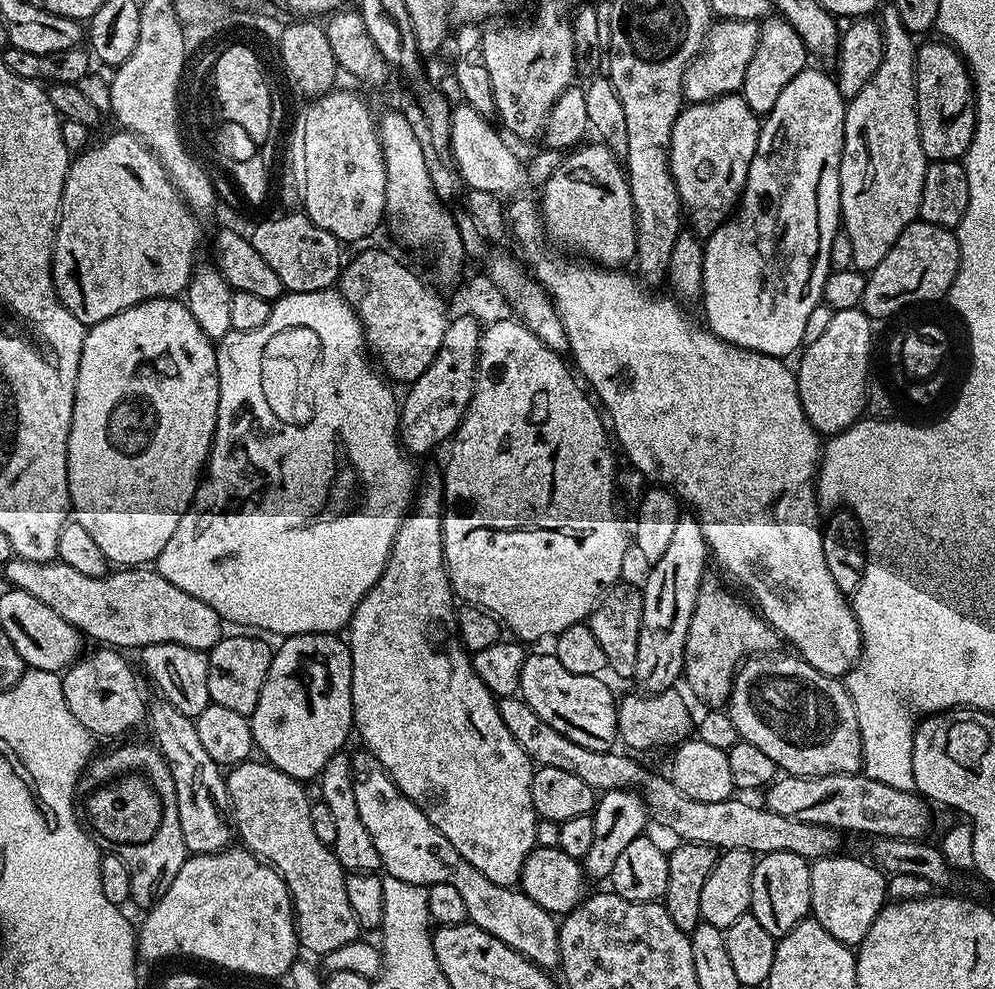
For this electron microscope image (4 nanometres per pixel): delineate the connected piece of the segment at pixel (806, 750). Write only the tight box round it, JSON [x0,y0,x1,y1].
[726,654,864,776]

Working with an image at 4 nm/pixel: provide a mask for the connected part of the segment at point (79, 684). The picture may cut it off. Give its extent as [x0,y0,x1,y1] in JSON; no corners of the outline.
[63,646,146,737]

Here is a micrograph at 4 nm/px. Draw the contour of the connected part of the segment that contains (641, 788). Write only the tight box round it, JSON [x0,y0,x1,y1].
[498,695,842,862]

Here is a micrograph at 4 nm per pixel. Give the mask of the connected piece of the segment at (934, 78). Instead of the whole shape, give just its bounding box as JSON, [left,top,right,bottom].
[916,43,976,161]

